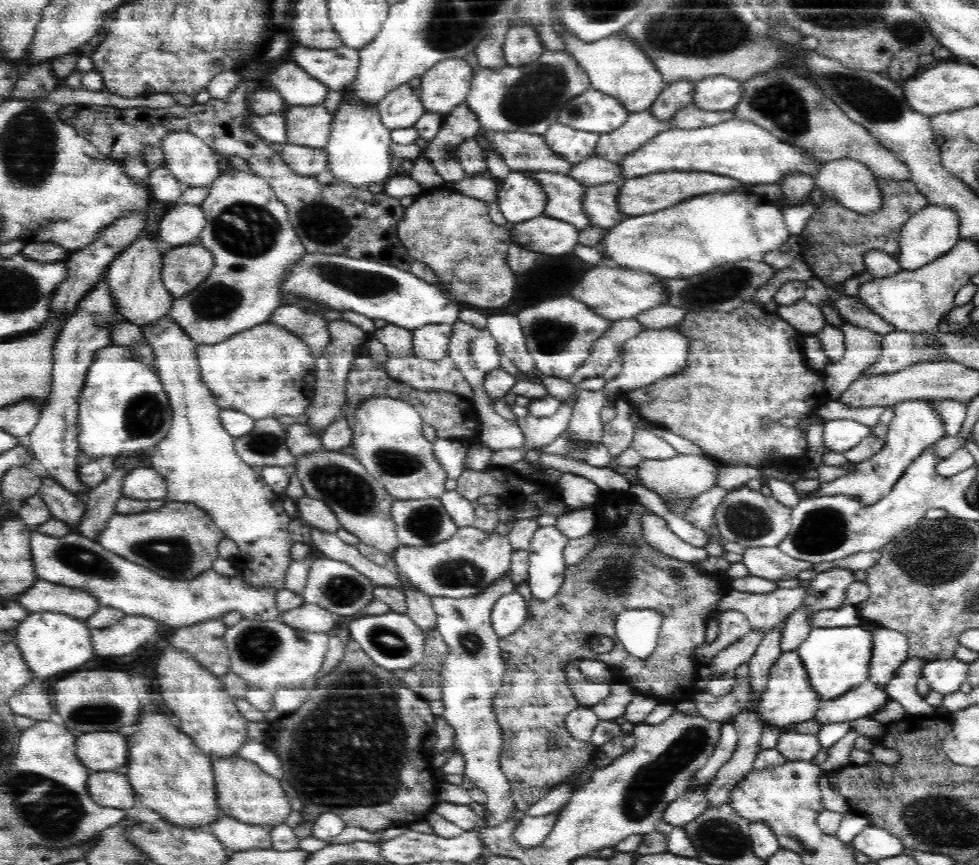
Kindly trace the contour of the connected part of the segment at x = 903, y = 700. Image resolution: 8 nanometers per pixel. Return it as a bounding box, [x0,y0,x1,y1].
[885,658,936,718]

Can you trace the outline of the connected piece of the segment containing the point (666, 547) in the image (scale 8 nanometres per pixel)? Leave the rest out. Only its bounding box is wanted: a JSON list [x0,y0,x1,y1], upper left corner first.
[642,512,708,564]

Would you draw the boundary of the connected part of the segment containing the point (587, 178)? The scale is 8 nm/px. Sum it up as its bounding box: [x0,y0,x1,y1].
[568,154,628,186]

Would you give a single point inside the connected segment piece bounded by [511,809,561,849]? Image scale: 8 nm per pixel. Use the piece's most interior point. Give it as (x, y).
(529, 832)

